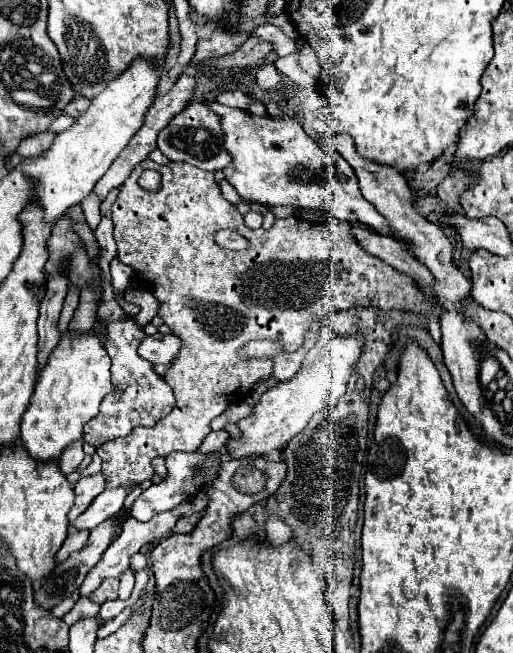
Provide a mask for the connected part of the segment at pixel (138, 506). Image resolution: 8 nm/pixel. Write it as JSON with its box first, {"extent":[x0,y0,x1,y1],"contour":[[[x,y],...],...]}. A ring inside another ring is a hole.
{"extent":[130,448,226,522],"contour":[[[222,448],[214,456],[202,456],[198,452],[174,452],[174,454],[166,456],[166,468],[168,468],[166,480],[162,484],[158,484],[158,486],[150,486],[148,490],[144,490],[136,498],[136,502],[134,502],[134,506],[130,510],[130,516],[136,518],[138,522],[146,522],[154,514],[172,510],[180,502],[188,500],[200,486],[208,486],[208,482],[212,482],[216,478],[216,472],[220,468],[220,458],[224,458],[224,456],[226,456],[226,448]]]}

